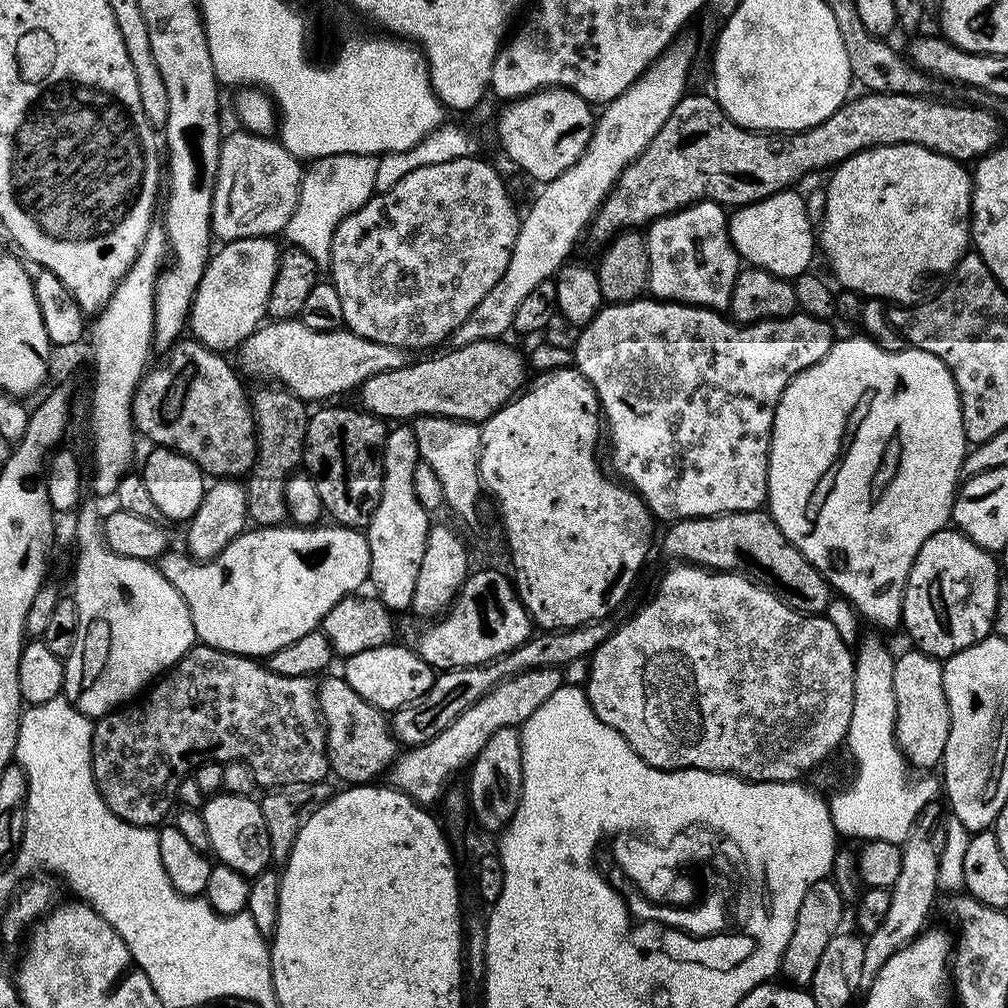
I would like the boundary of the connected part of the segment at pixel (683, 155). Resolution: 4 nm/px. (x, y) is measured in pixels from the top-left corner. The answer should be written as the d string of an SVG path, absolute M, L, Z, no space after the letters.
M869 92L864 96L853 95L845 100L842 107L834 110L818 126L801 132L754 132L751 128L741 128L722 110L715 95L692 96L685 94L674 106L666 126L654 134L650 146L616 179L615 186L600 203L600 209L592 217L590 236L607 242L625 230L640 230L672 212L681 212L699 200L713 200L725 206L755 204L757 200L773 196L796 186L803 176L820 172L823 168L835 169L846 158L863 152L866 148L881 148L891 144L913 144L926 150L948 156L951 160L975 162L1001 143L1002 125L995 111L975 108L972 104L947 104L944 100L928 100L927 95L911 96L897 92Z

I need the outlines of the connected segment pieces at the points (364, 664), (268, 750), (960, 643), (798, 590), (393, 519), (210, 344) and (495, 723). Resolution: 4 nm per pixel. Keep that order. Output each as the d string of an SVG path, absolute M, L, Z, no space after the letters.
M398 642L380 645L374 649L347 657L343 661L342 675L346 683L366 702L391 714L396 709L413 704L436 680L437 673L411 647L403 648Z
M195 643L187 654L176 663L173 668L163 673L141 695L133 699L127 706L121 706L105 716L99 717L92 726L92 777L96 783L98 794L106 806L118 818L126 822L138 825L139 828L156 826L160 819L173 811L177 803L176 791L181 777L189 775L195 765L204 760L216 760L225 765L234 760L240 760L252 772L255 783L261 789L271 790L285 784L319 784L327 781L330 776L328 767L328 747L326 746L326 734L324 733L324 721L320 718L320 709L316 702L317 689L313 681L307 676L287 676L286 674L274 674L259 659L251 656L239 656L236 652L223 652L221 648L211 648L209 644Z
M951 527L943 528L922 542L922 550L918 550L914 566L910 566L900 615L903 631L908 631L909 638L916 643L913 645L919 651L928 656L947 658L990 636L996 622L996 603L1002 583L996 560L993 553L980 548L963 532Z
M767 511L724 512L721 516L694 516L691 520L677 520L664 536L664 552L676 562L694 564L702 568L711 568L714 572L738 572L749 576L756 583L768 588L782 602L794 610L809 614L824 614L829 610L828 603L834 597L834 589L804 555L789 542L786 534L778 530Z
M396 426L389 431L384 443L384 477L382 494L370 522L366 526L370 570L368 580L371 591L388 609L411 609L414 585L418 583L418 569L422 567L422 554L430 527L430 513L418 502L414 494L414 470L421 464L422 441L416 437L416 428Z
M267 236L258 238L238 238L221 243L208 258L204 267L202 282L198 282L198 290L192 299L192 309L188 315L188 328L191 339L198 341L202 346L221 354L228 354L239 349L250 334L265 323L268 316L270 290L274 290L274 278L280 269L281 245L276 245L275 239Z
M535 668L494 685L486 695L478 698L478 702L474 702L474 706L470 706L470 710L462 710L442 734L430 738L430 742L413 744L401 751L386 773L387 783L399 792L405 792L415 804L432 806L435 800L437 803L449 787L448 780L471 765L482 746L490 742L491 736L503 728L523 726L530 714L534 714L534 710L538 710L538 706L542 706L542 702L565 683L564 674L558 668Z

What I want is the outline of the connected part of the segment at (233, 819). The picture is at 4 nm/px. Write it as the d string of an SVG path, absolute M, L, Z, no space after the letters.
M221 791L203 801L202 811L206 834L210 838L210 852L219 863L249 878L272 864L270 834L266 834L266 818L262 818L259 799Z

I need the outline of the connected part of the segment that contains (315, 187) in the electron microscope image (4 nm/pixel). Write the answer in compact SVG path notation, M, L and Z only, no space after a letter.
M328 155L313 161L301 177L298 206L284 231L288 242L305 250L318 266L327 265L332 253L334 230L344 217L358 211L375 193L378 164L377 157L368 155Z

